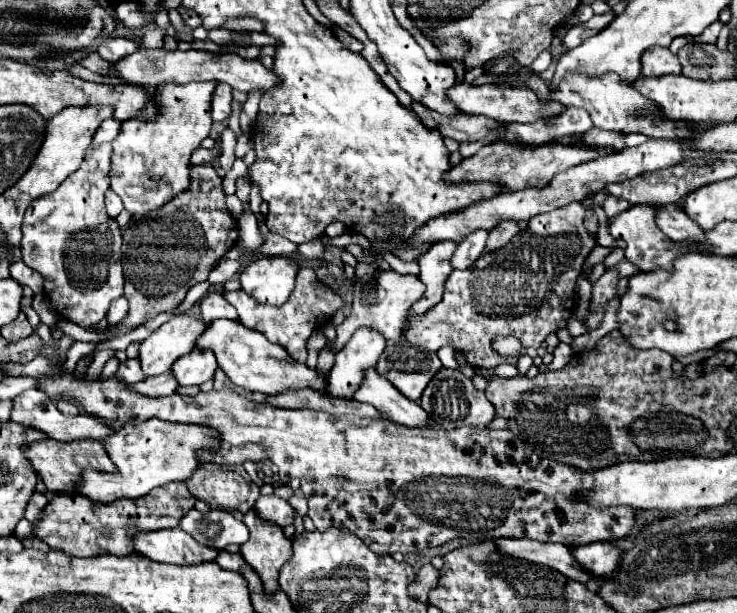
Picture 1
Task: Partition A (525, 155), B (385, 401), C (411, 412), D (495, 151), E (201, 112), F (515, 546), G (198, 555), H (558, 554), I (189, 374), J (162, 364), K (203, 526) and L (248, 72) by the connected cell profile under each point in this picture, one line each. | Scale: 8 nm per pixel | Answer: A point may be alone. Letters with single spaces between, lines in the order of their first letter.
A D
B C
E
F H
G
I
J
K
L

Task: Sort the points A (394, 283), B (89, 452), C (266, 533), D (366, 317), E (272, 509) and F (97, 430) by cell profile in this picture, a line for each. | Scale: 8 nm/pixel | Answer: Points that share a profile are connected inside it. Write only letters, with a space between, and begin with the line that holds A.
A D
B
C
E
F

